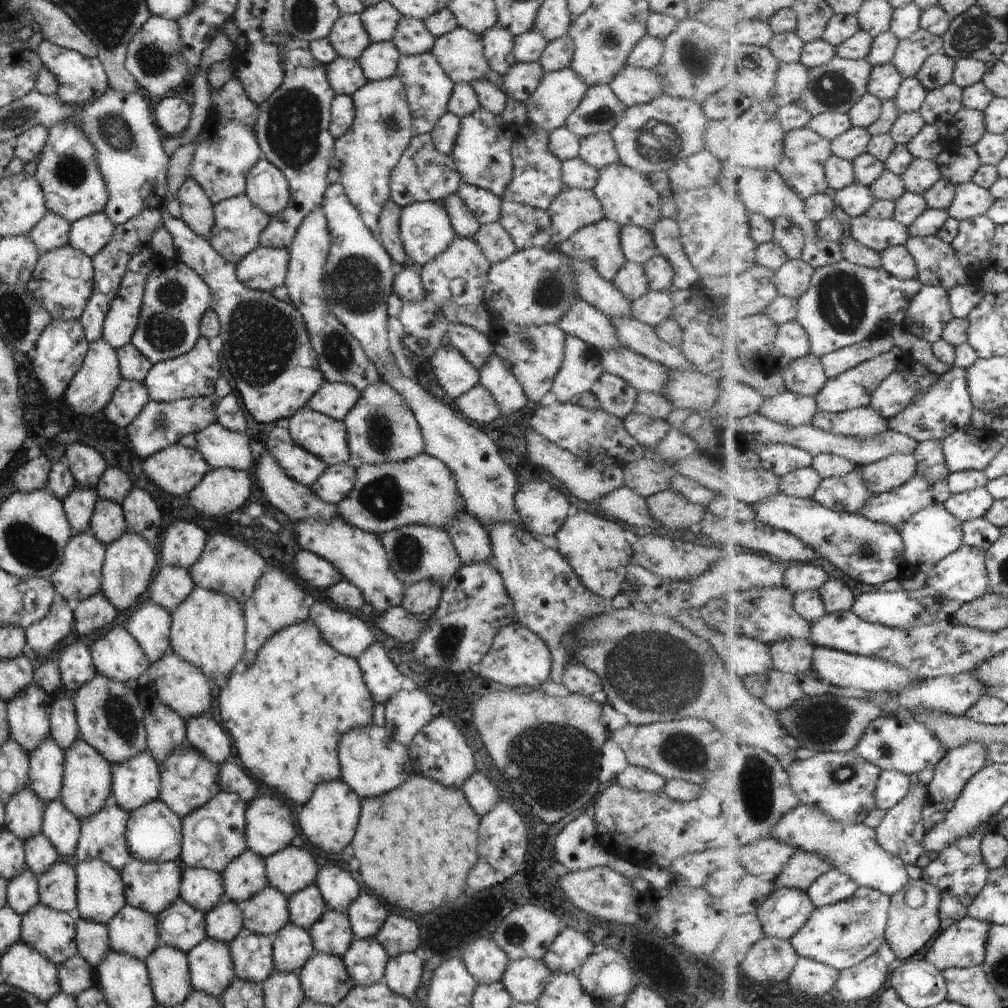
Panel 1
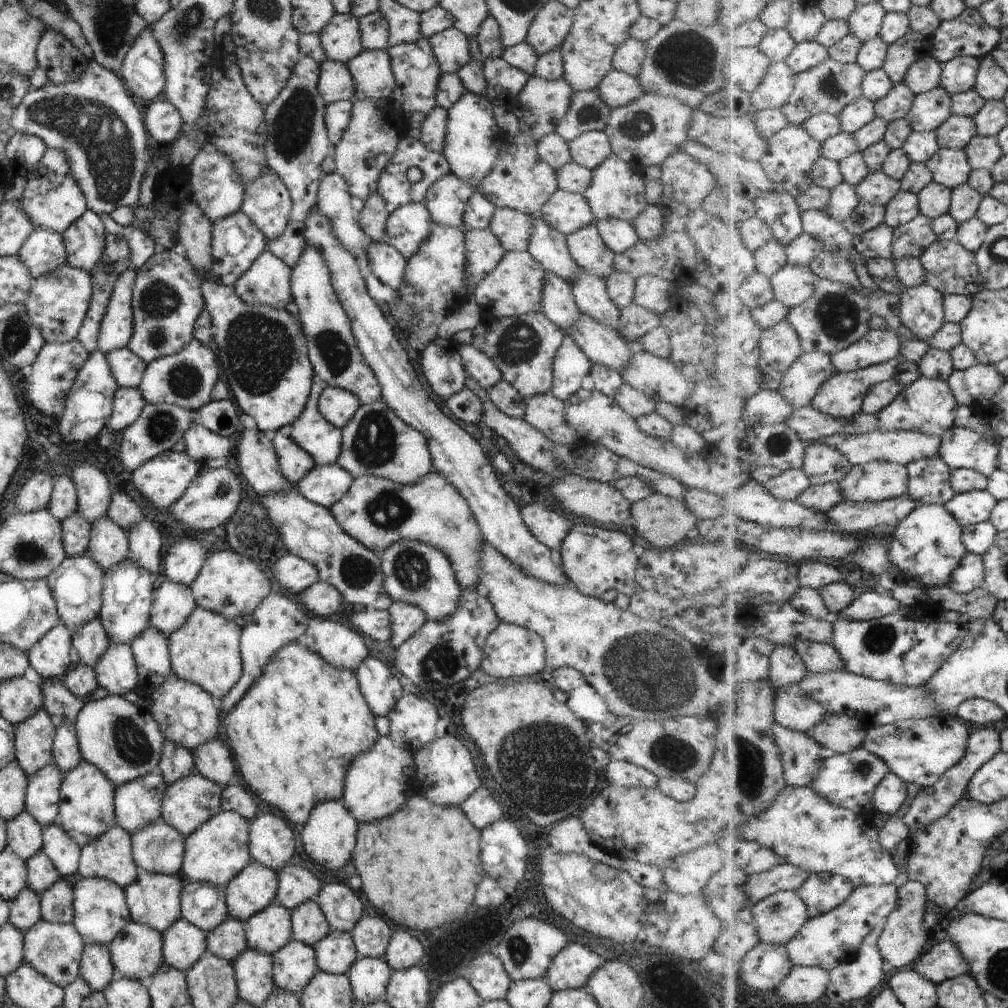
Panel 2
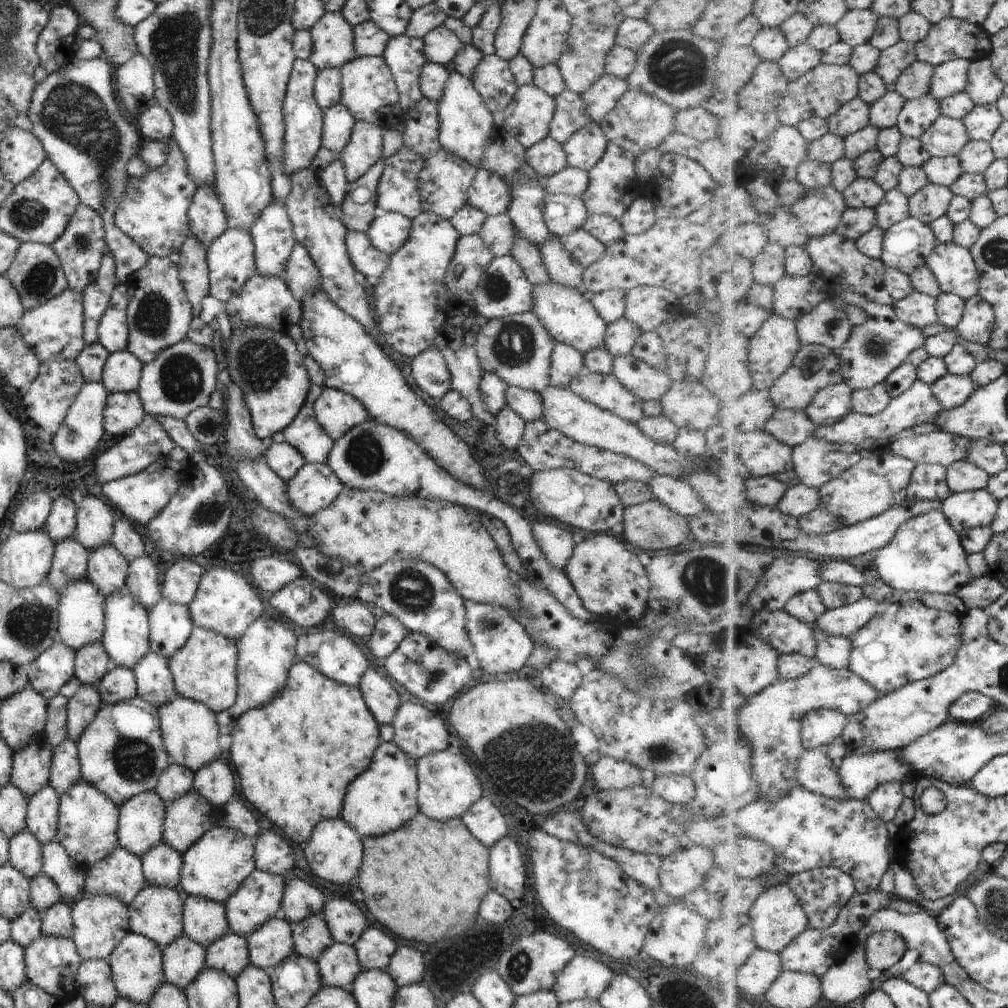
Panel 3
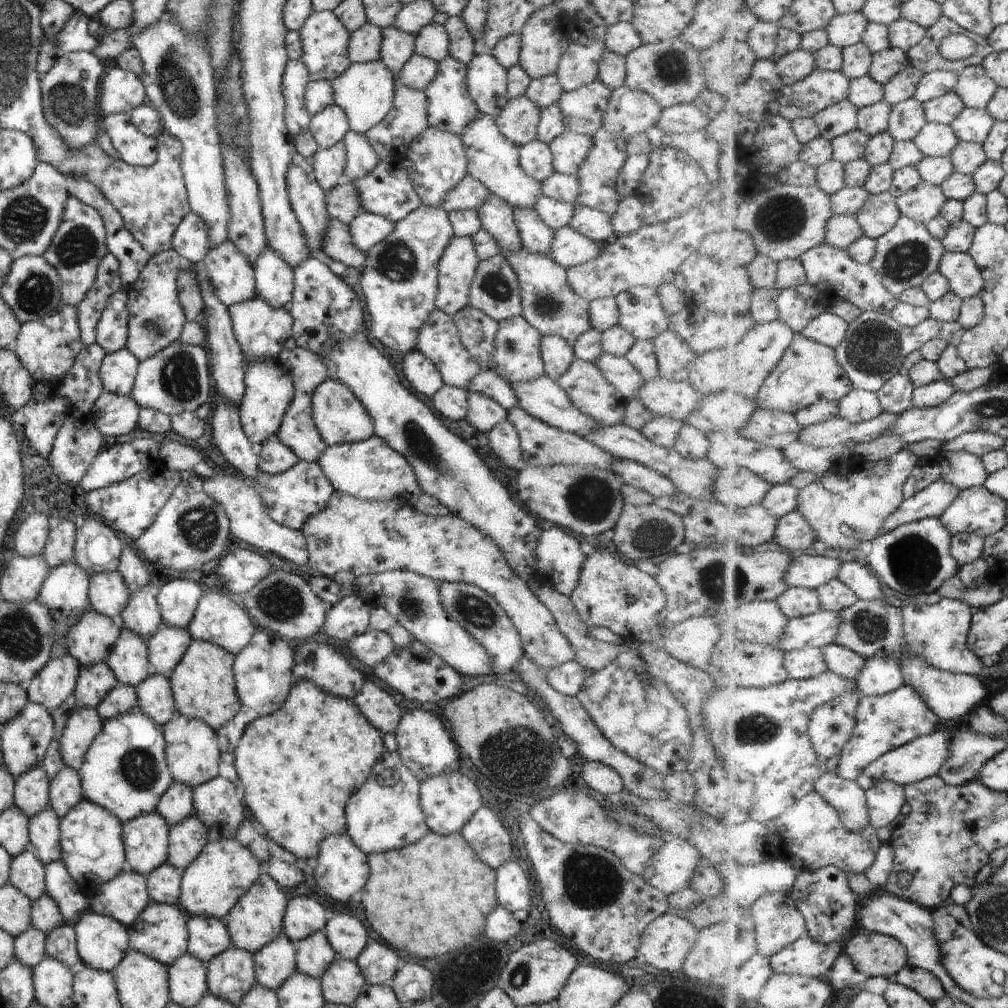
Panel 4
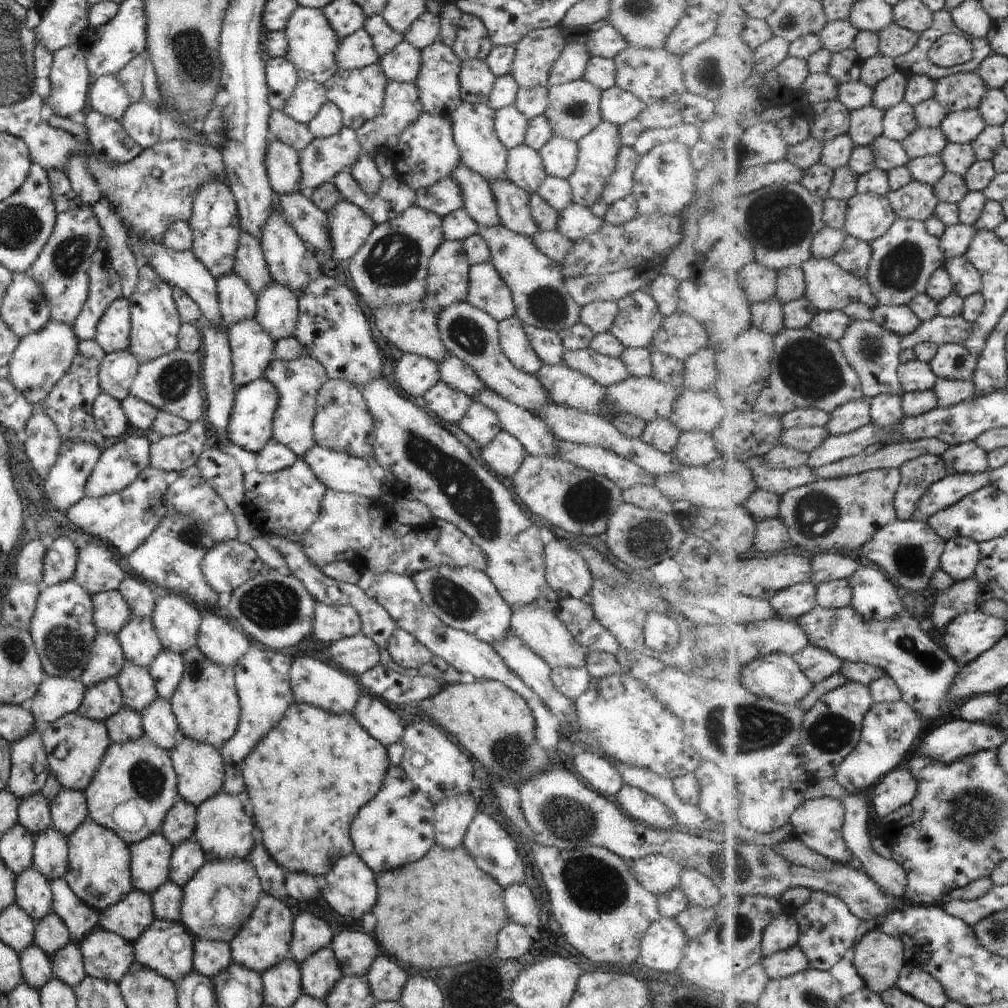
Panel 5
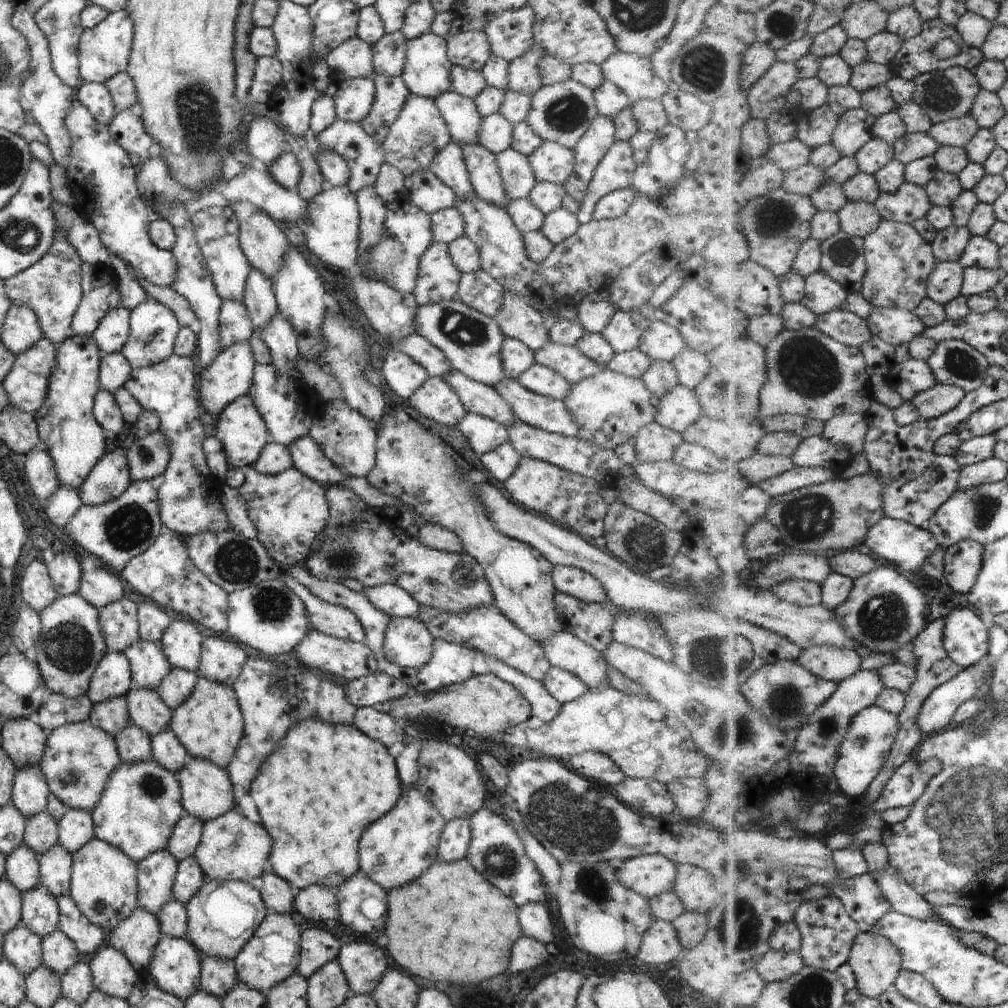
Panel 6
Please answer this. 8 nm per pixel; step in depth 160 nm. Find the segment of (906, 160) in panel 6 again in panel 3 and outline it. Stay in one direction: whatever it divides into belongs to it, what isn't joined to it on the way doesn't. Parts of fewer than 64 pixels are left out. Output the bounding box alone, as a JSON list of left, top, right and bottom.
[920,115,971,157]

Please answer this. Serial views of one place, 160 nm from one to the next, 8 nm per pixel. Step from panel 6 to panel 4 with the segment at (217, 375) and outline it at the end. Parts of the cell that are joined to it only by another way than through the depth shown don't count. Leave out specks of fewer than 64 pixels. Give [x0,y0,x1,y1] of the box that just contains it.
[227,296,293,364]

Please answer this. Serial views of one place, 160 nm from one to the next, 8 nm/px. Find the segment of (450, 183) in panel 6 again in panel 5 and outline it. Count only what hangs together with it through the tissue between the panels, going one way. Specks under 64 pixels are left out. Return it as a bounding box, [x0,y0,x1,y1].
[448,162,501,227]

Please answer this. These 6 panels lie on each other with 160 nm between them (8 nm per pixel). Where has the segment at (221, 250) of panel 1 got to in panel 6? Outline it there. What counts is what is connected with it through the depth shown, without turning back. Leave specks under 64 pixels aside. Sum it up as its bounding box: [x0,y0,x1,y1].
[218,299,252,349]

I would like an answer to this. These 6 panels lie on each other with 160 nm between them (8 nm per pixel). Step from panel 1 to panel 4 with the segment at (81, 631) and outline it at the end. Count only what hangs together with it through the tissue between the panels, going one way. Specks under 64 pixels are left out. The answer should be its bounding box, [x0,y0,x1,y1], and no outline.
[75,660,119,708]

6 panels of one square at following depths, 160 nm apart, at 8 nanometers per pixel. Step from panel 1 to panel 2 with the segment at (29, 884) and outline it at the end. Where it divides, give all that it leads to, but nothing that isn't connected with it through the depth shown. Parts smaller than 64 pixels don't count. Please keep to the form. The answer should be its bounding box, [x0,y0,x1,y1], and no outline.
[7,889,40,934]

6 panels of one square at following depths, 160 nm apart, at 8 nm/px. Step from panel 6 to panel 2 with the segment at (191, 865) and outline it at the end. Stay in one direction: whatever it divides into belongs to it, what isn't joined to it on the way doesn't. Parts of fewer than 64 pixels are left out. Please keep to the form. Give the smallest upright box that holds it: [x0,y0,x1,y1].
[160,770,222,838]

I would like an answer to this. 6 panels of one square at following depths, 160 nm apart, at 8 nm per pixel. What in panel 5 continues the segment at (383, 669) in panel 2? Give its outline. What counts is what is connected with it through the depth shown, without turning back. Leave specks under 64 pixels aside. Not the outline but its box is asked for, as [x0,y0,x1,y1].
[350,695,404,746]

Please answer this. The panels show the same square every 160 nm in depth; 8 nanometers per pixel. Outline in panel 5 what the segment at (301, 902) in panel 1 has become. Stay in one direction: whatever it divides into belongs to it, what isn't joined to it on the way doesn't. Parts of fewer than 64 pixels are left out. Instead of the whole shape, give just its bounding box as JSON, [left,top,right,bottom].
[298,946,342,1001]

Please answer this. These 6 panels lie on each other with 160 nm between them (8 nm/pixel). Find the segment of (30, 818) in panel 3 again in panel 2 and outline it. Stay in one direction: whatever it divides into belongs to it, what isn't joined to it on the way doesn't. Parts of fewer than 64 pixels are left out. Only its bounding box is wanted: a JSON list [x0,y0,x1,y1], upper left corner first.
[24,762,61,828]

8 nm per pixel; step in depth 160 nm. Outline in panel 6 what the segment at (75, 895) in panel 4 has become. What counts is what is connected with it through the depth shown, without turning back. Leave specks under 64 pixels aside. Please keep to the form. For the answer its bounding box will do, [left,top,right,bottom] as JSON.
[56,896,106,959]

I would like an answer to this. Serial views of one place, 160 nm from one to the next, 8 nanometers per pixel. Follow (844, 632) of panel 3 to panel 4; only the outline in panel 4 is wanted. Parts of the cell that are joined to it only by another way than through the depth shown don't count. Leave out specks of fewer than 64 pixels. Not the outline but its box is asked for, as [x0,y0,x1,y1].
[779,609,841,652]

